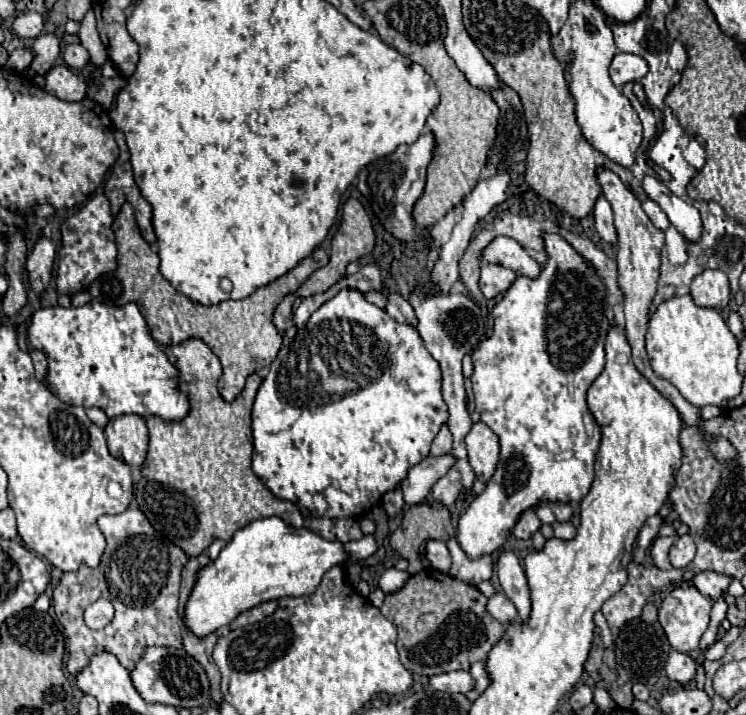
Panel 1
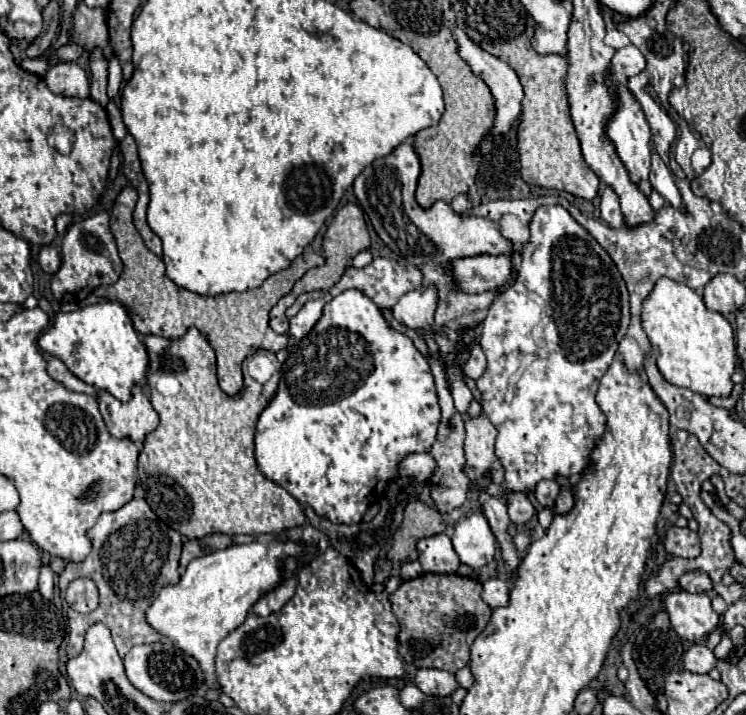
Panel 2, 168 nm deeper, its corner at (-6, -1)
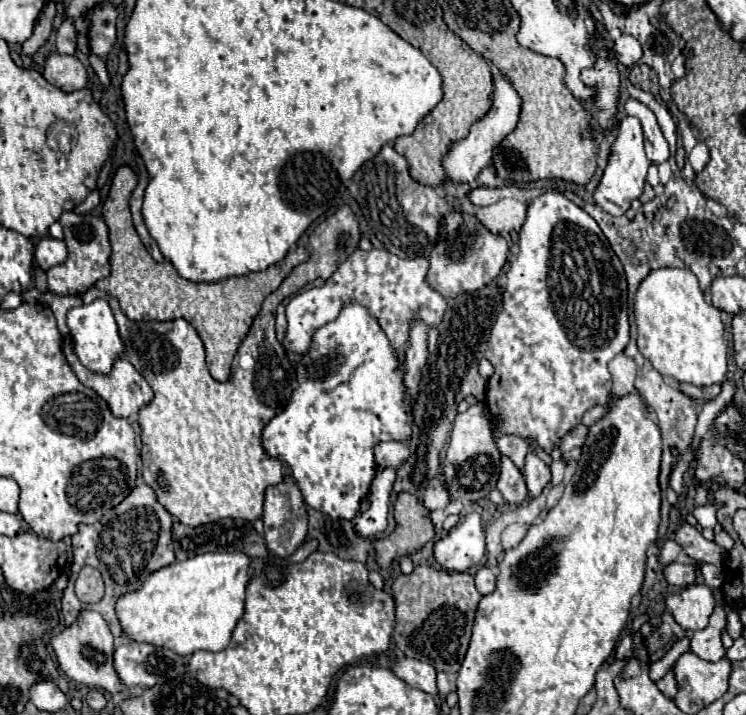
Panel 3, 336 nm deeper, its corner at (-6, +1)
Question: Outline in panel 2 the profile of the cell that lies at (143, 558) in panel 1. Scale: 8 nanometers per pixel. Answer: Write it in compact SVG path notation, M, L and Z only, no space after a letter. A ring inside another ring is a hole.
M133 498L123 508L109 514L101 514L97 524L87 532L87 536L93 542L93 548L83 560L81 568L79 562L67 562L65 572L59 574L59 590L71 628L67 654L71 656L83 650L83 634L87 632L87 626L95 622L103 622L105 626L109 626L121 658L135 644L149 644L161 640L163 636L155 634L155 630L147 626L143 610L151 606L155 594L159 594L159 590L167 582L179 582L177 568L181 556L181 534L177 530L171 530L163 520L159 520L143 498ZM79 576L91 578L101 594L99 608L89 614L79 614L65 602L65 590L69 582Z

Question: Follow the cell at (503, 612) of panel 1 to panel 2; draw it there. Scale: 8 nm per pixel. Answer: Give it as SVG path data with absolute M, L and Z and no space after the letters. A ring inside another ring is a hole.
M489 578L483 582L483 600L495 608L495 606L503 606L503 602L507 602L507 590L509 590L509 584L499 580L499 578Z

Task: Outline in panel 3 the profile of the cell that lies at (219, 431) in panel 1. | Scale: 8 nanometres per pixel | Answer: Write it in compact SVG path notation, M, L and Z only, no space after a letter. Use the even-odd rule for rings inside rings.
M341 206L331 218L313 230L309 238L309 262L299 264L283 284L265 298L249 336L239 348L239 352L251 354L259 362L259 368L243 370L237 354L233 374L225 384L211 378L203 342L187 320L133 322L121 312L117 300L109 298L109 306L125 344L125 356L155 392L151 404L139 412L143 480L153 488L159 504L181 524L203 526L221 518L255 522L263 516L265 490L271 484L283 482L283 464L265 454L261 446L261 430L287 406L293 390L289 360L275 340L275 310L285 298L299 292L315 278L321 276L327 280L327 276L331 276L357 248L359 238L359 224L349 206Z

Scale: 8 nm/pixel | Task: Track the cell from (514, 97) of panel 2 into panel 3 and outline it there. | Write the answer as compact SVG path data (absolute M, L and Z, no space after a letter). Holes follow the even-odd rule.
M497 72L493 76L493 86L495 86L495 90L493 90L493 106L487 112L487 116L471 126L471 132L469 132L469 136L465 140L453 142L447 156L443 158L445 172L447 172L449 180L453 180L453 182L473 182L473 180L477 180L479 172L491 162L493 150L501 144L503 138L507 138L515 130L515 124L519 122L521 96L515 92L513 84L507 80L507 76Z

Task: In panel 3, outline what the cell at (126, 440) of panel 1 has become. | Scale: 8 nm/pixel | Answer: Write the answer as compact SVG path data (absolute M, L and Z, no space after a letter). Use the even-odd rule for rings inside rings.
M69 342L65 344L63 352L65 352L65 358L67 358L67 362L71 364L73 372L77 374L77 378L79 378L83 384L87 384L87 388L95 390L95 392L107 402L107 406L111 408L111 414L113 414L113 416L127 418L127 416L131 416L131 414L137 414L141 408L145 408L145 406L153 400L153 390L149 388L149 384L145 382L145 378L133 368L133 364L131 364L129 360L125 360L125 358L117 360L115 366L113 366L113 370L111 370L111 374L109 374L109 376L103 376L103 374L95 374L95 372L91 372L91 370L87 370L85 366L81 366L81 362L77 360L77 356L75 356L75 352L73 352L73 346L71 346Z

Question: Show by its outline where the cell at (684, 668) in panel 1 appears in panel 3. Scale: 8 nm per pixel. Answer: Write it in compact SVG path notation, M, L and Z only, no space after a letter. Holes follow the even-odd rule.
M717 606L709 618L707 628L693 632L691 636L691 652L701 660L717 662L723 658L725 648L721 646L721 630L725 628L725 608Z

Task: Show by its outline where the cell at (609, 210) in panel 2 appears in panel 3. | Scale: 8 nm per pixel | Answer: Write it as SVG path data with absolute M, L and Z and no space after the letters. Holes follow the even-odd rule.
M625 116L621 120L621 124L619 124L617 140L611 146L611 154L609 154L609 162L607 162L605 172L603 172L603 178L601 178L601 182L599 182L599 186L597 186L595 194L593 194L595 202L605 212L609 212L611 216L623 216L629 210L631 200L641 196L643 184L645 184L645 178L647 178L649 164L651 162L647 160L645 150L643 150L643 130L641 130L641 122L635 116Z

